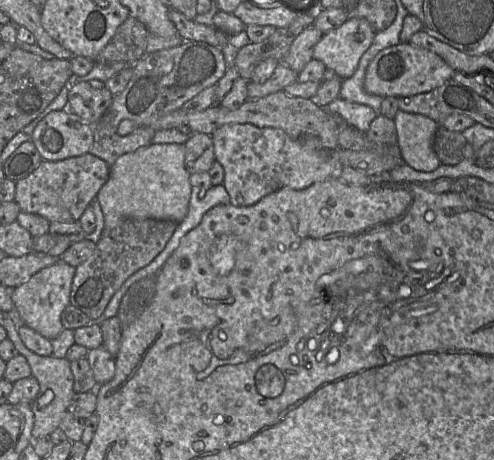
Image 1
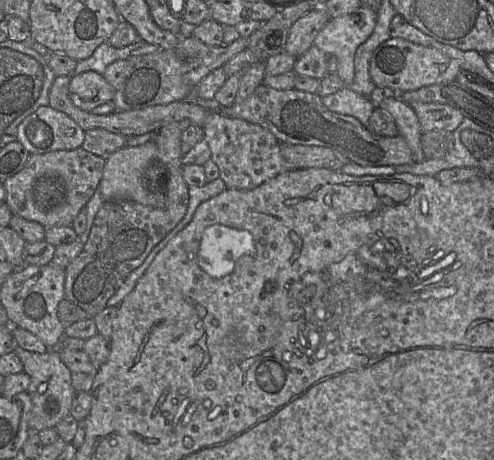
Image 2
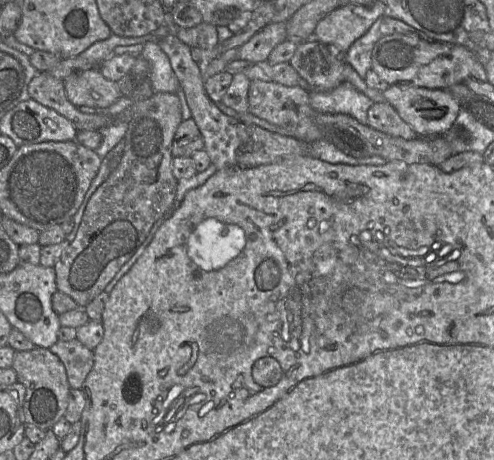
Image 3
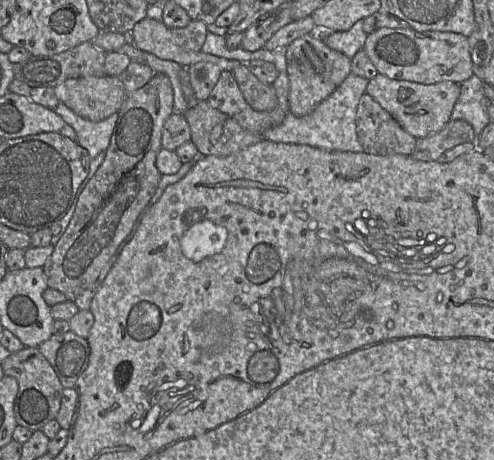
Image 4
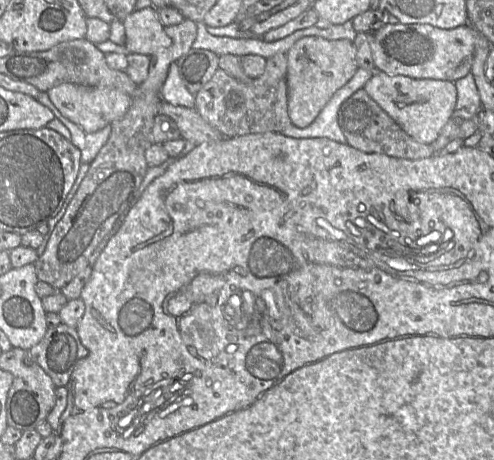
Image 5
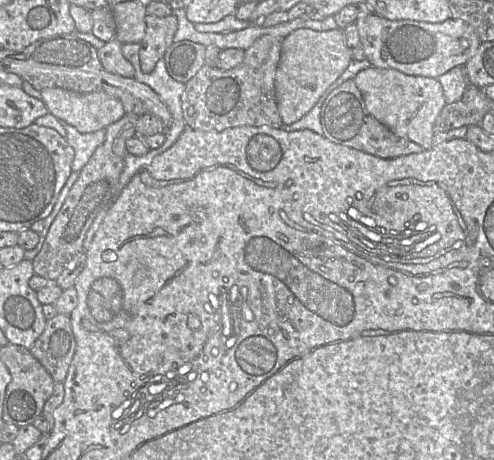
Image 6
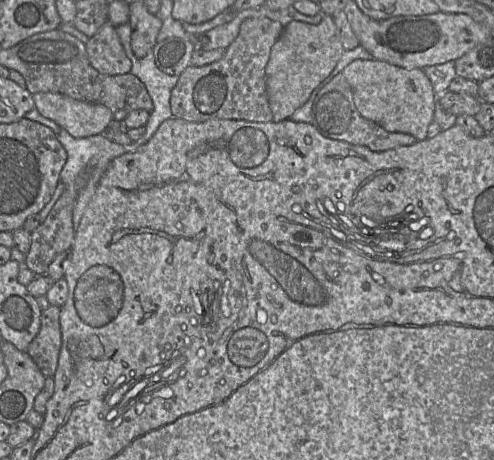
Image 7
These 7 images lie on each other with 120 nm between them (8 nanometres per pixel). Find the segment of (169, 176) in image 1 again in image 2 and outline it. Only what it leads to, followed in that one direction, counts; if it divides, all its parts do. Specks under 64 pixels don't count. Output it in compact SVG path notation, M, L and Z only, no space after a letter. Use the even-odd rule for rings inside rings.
M154 141L141 146L125 146L105 159L99 190L104 201L128 200L143 205L161 208L165 205L164 190L156 184L150 185L144 179L144 169L158 156L158 147Z

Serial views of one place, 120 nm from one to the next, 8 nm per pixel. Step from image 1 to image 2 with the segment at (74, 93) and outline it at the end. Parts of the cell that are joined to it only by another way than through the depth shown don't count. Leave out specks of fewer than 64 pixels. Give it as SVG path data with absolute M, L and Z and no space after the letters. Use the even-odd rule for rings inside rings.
M95 71L72 74L69 82L69 98L81 110L91 112L95 107L113 100L115 89L103 75Z

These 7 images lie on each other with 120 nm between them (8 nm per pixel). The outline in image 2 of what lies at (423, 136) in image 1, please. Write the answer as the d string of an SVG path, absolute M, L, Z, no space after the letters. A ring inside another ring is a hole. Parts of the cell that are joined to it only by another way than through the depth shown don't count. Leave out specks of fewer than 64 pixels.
M388 97L379 104L379 107L394 118L399 135L405 139L413 153L413 162L427 159L421 146L421 124L413 108L401 97Z

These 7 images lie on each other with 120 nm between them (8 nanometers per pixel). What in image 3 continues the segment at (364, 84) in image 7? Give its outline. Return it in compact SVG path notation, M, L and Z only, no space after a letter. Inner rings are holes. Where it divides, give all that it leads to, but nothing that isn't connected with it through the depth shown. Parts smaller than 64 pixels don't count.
M389 85L383 91L383 96L419 137L444 135L454 124L461 109L458 101L447 89Z

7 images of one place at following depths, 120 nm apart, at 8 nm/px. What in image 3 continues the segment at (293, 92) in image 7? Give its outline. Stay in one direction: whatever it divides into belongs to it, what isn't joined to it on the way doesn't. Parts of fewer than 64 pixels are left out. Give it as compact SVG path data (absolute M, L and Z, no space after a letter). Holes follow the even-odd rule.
M314 38L308 39L298 45L288 63L309 84L312 91L329 91L343 82L344 60L336 56L334 50Z

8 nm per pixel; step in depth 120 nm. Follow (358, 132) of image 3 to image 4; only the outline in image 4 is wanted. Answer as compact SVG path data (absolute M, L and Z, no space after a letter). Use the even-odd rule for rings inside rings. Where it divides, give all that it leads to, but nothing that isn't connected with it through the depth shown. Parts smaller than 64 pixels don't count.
M241 63L232 70L238 86L247 103L257 111L270 111L277 105L276 91L272 84L261 82L247 67ZM452 120L443 129L426 138L417 139L411 157L420 161L438 161L441 155L457 145L475 142L473 127L465 120Z

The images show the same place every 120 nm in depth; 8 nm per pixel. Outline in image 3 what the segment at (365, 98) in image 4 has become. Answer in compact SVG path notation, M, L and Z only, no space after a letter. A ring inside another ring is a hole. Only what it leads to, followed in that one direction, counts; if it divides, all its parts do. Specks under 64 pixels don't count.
M388 102L373 103L367 111L367 126L393 137L412 140L418 134L404 122Z

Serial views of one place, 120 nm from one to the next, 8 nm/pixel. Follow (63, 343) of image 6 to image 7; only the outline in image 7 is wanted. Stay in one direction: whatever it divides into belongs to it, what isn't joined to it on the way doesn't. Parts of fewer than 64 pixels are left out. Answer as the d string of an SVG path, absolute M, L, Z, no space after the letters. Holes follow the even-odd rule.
M54 305L42 311L40 330L26 349L45 377L53 377L58 365L62 345L60 312L61 308Z

